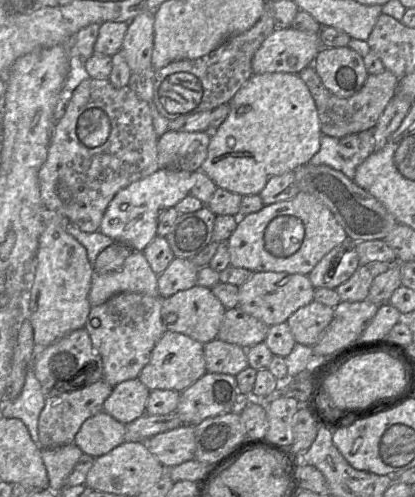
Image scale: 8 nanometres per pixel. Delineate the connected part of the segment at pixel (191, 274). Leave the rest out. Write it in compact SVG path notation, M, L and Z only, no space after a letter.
M175 257L158 275L159 297L165 299L175 293L197 285L199 267L190 259Z

